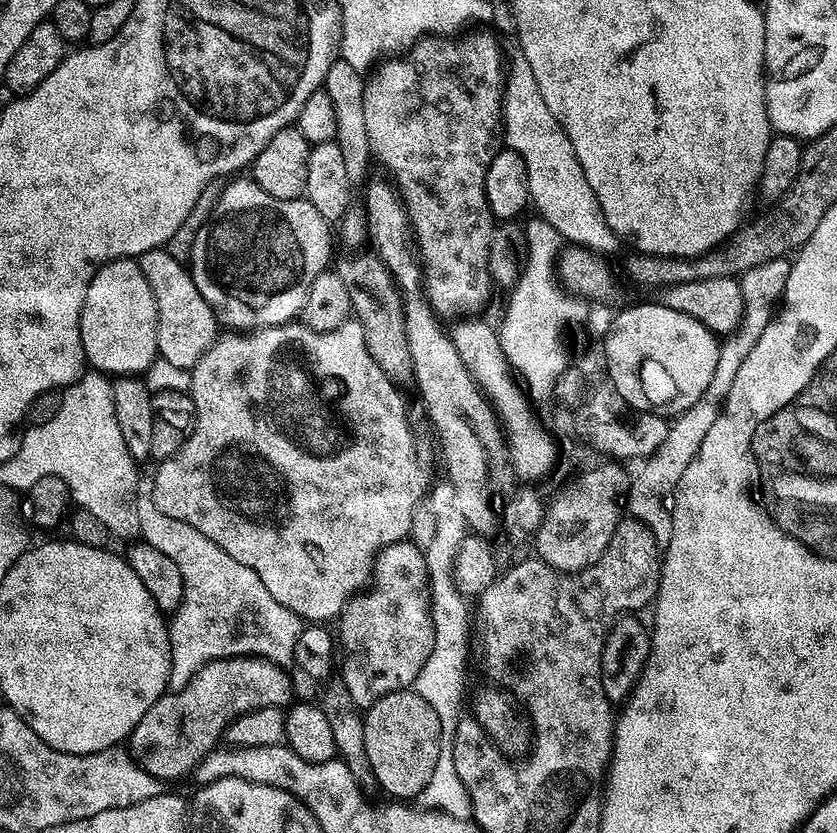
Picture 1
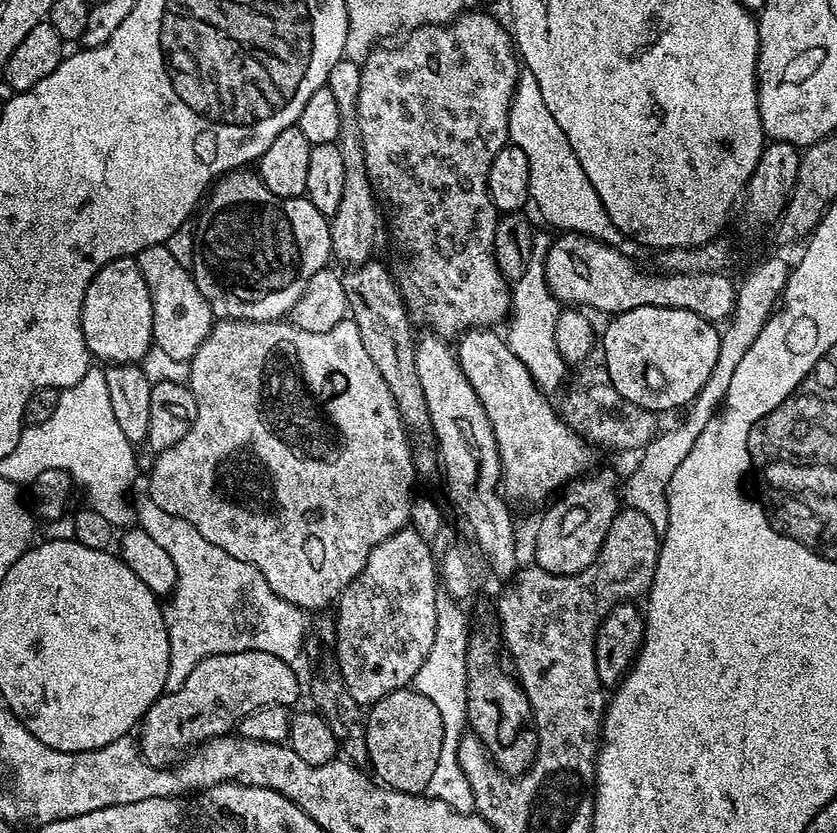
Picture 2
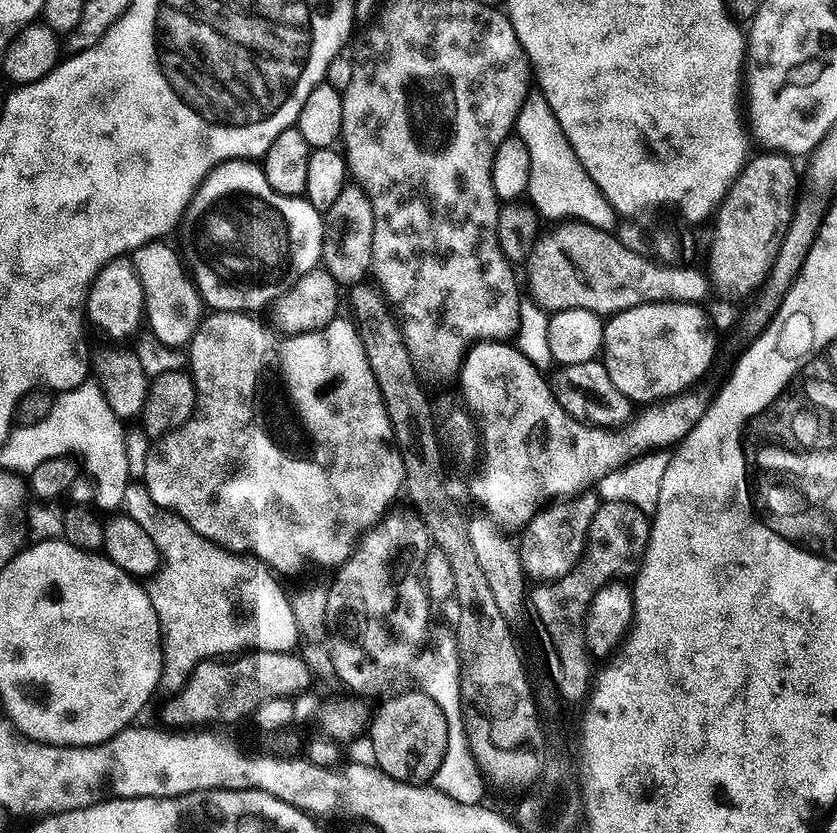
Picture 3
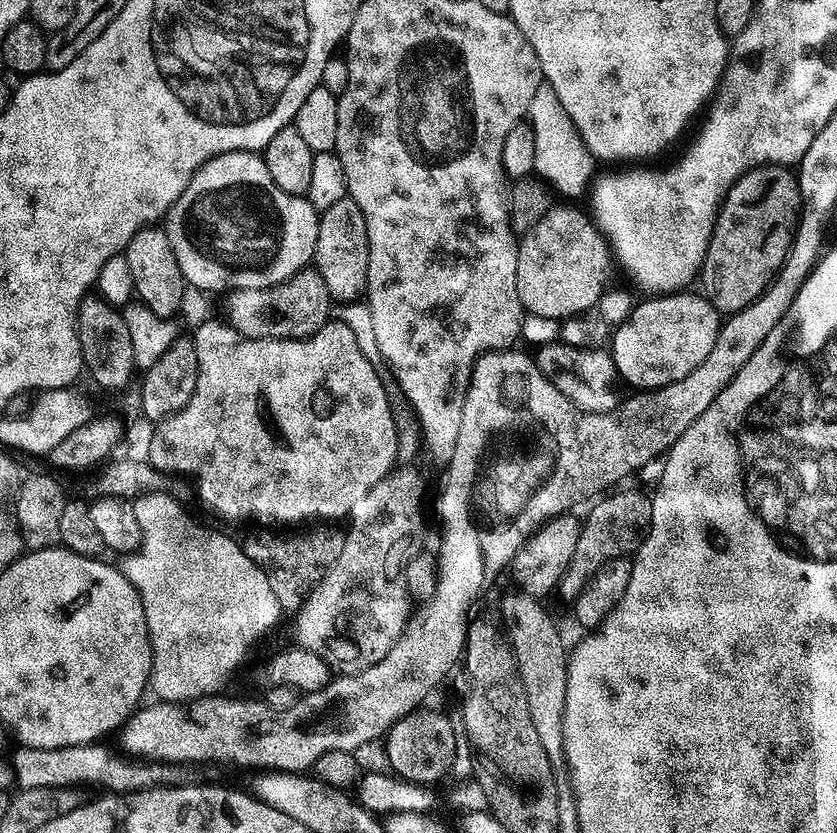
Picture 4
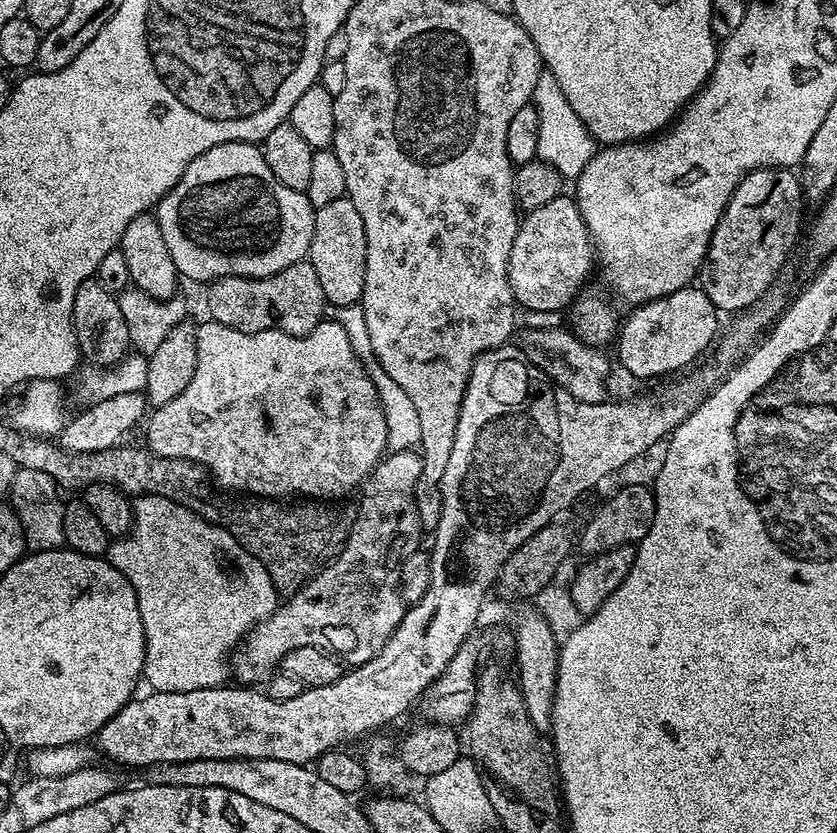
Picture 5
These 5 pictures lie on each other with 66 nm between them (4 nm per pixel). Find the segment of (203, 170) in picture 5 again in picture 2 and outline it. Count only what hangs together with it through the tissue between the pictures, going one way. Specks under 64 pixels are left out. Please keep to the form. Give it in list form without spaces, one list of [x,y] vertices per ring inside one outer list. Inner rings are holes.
[[[233,170],[217,179],[199,216],[190,271],[220,318],[267,321],[275,308],[283,306],[287,292],[287,303],[297,304],[308,280],[326,267],[332,256],[326,217],[306,198],[283,200],[270,194],[259,175],[251,176],[248,170]]]

